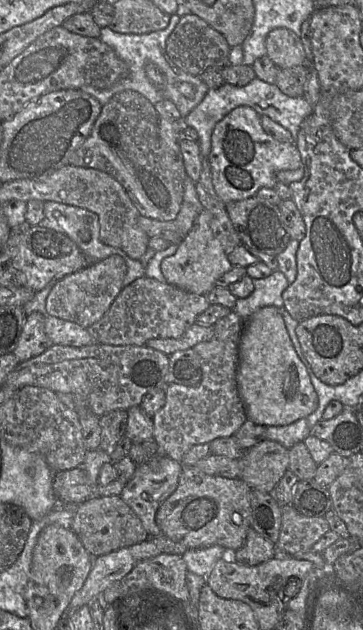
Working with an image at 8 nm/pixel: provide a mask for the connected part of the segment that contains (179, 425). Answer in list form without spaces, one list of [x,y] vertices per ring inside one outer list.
[[[232,310],[213,325],[214,332],[210,340],[193,347],[200,356],[202,367],[202,379],[197,386],[166,385],[165,405],[153,416],[153,438],[160,451],[171,459],[181,462],[184,454],[193,446],[230,437],[248,420],[237,388],[239,341],[244,321]]]

